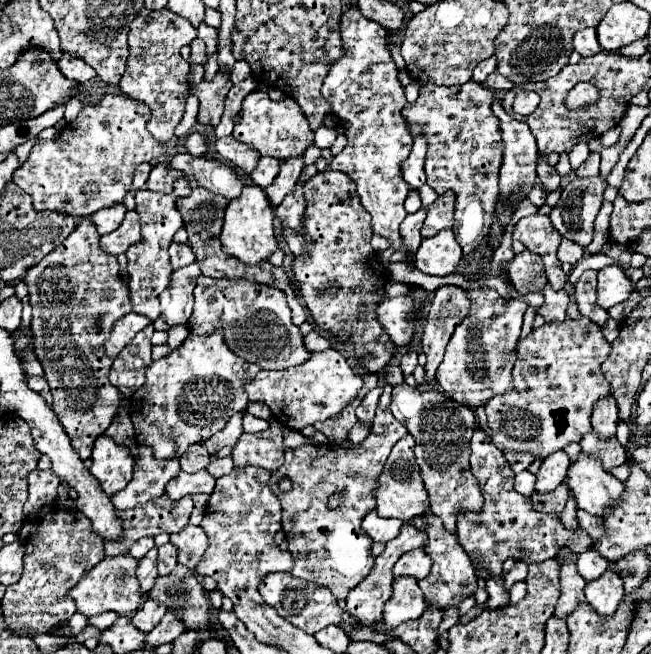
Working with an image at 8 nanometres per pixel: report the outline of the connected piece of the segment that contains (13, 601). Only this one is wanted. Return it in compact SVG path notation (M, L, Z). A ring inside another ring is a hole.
M63 509L50 512L40 521L35 534L31 534L31 536L27 538L27 542L25 542L25 556L23 556L23 566L25 566L25 570L23 570L21 580L19 580L17 584L7 586L7 590L5 590L5 596L3 596L3 602L1 602L1 610L3 610L3 616L5 616L5 624L7 624L13 632L27 636L29 630L35 630L35 632L49 632L49 630L55 628L59 622L69 620L69 618L77 612L77 608L75 608L75 602L69 598L67 592L69 592L95 564L99 564L103 558L105 558L105 552L103 552L103 538L95 536L90 520L82 512L78 510L66 511Z

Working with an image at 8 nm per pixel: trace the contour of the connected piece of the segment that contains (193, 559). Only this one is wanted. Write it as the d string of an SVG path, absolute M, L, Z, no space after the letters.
M187 524L181 532L171 534L171 544L179 552L179 564L187 566L189 570L197 566L197 562L201 560L201 556L205 554L209 546L207 534L199 526L193 526L193 524Z

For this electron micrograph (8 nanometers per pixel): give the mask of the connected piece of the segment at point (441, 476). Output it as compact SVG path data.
M403 382L401 386L393 388L391 414L401 424L405 424L409 434L415 438L415 458L421 468L421 478L423 478L425 490L429 492L429 502L431 502L433 514L437 514L443 520L443 524L449 532L455 532L455 522L457 522L457 512L461 510L461 502L465 498L481 498L479 482L475 480L475 476L471 474L471 468L469 468L469 452L471 452L469 442L471 442L471 436L475 430L473 410L465 404L457 404L455 400L447 398L439 390L415 390Z

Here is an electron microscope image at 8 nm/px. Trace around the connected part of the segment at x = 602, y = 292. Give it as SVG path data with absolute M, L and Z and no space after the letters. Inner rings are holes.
M609 266L599 270L597 304L601 308L609 310L611 306L627 300L633 290L635 290L635 284L625 276L625 272L619 266Z

